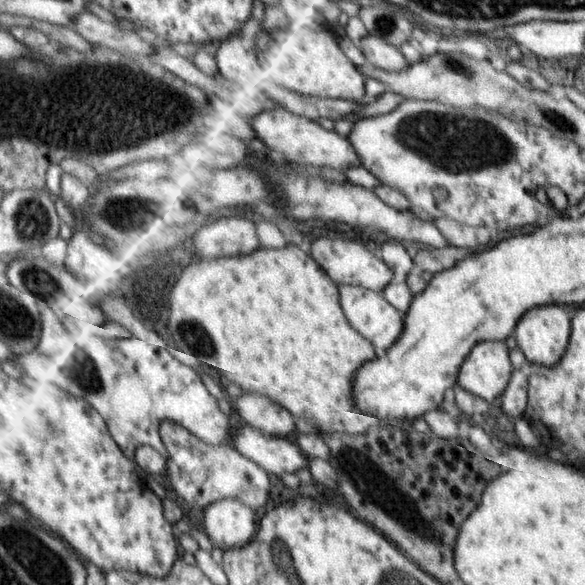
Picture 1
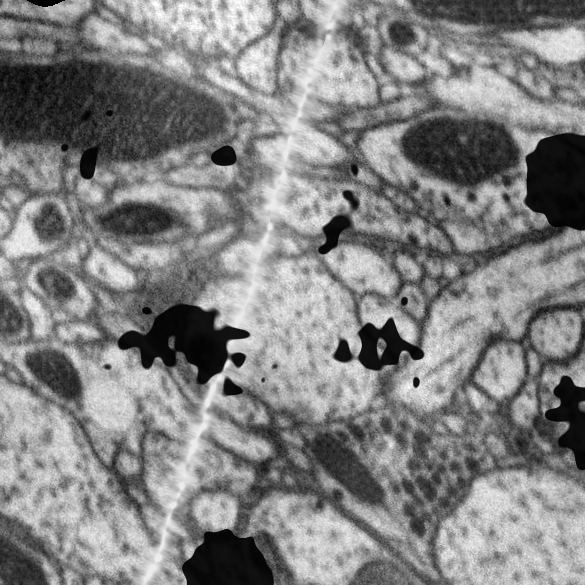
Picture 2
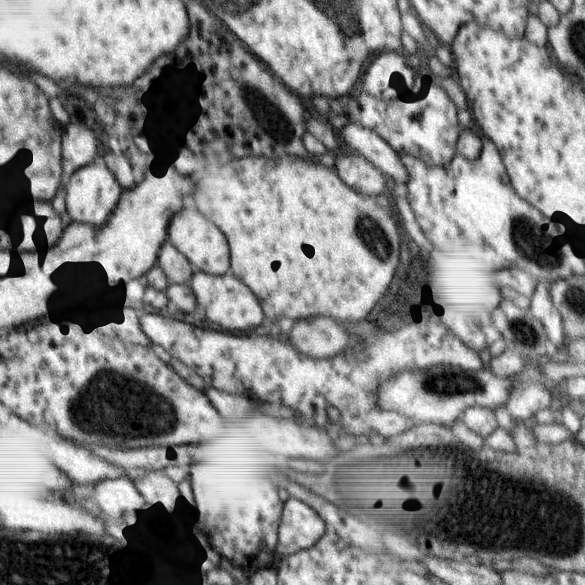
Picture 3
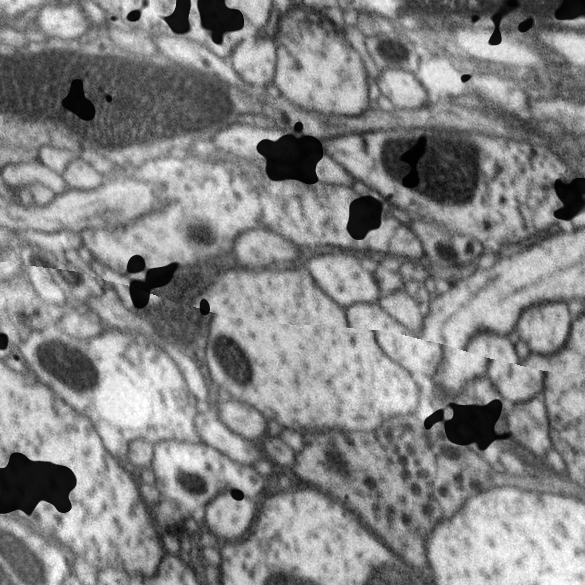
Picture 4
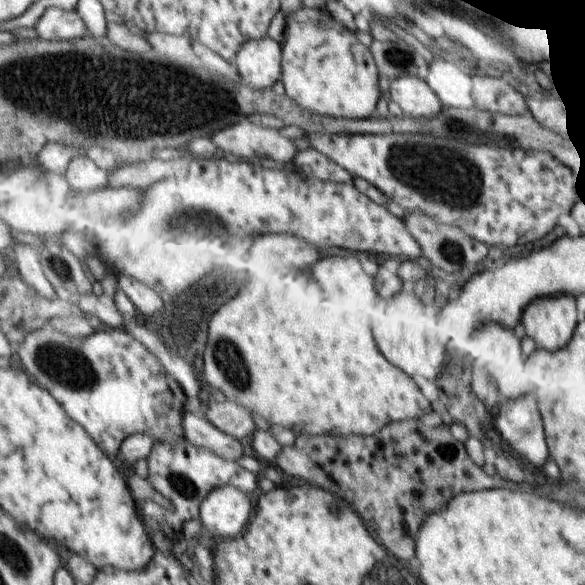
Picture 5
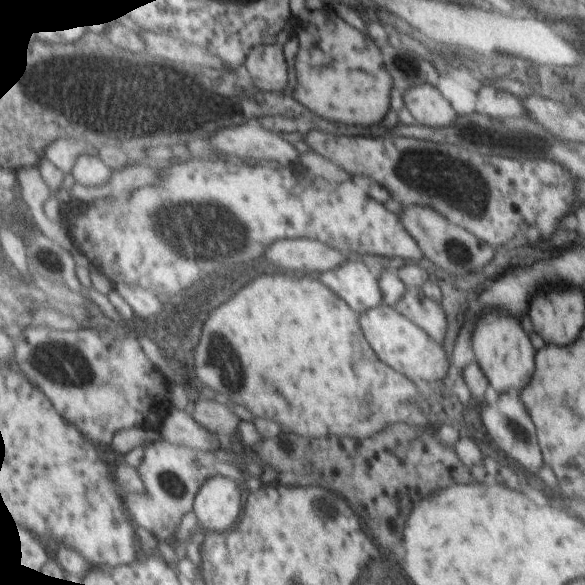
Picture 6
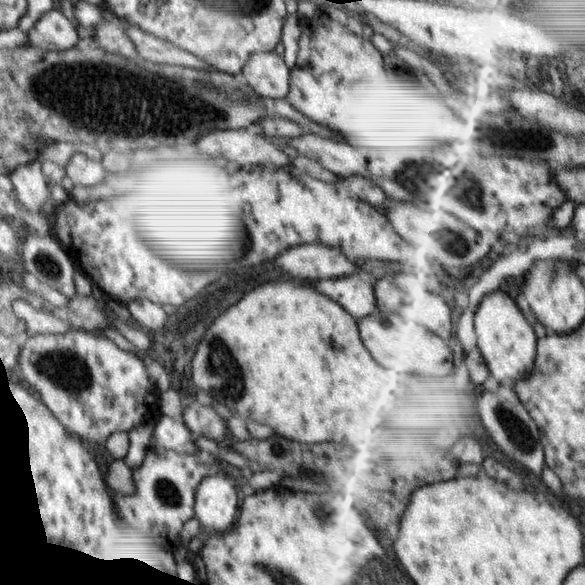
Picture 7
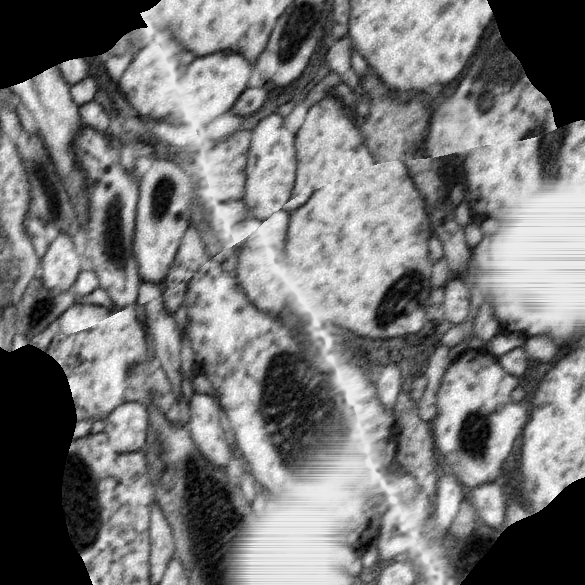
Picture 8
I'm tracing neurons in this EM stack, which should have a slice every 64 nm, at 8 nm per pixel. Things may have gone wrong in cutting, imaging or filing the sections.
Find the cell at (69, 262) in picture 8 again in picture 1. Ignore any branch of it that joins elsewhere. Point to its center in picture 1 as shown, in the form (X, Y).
(376, 53)

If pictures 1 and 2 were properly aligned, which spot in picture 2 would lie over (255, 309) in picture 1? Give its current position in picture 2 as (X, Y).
(267, 313)

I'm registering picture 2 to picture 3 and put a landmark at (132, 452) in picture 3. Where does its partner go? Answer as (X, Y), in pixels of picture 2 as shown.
(441, 112)

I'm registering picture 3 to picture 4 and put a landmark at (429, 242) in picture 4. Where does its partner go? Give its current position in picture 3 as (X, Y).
(139, 327)

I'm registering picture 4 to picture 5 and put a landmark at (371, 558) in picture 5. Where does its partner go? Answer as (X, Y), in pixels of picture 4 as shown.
(376, 558)

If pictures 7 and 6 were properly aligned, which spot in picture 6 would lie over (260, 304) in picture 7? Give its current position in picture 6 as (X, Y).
(262, 298)

